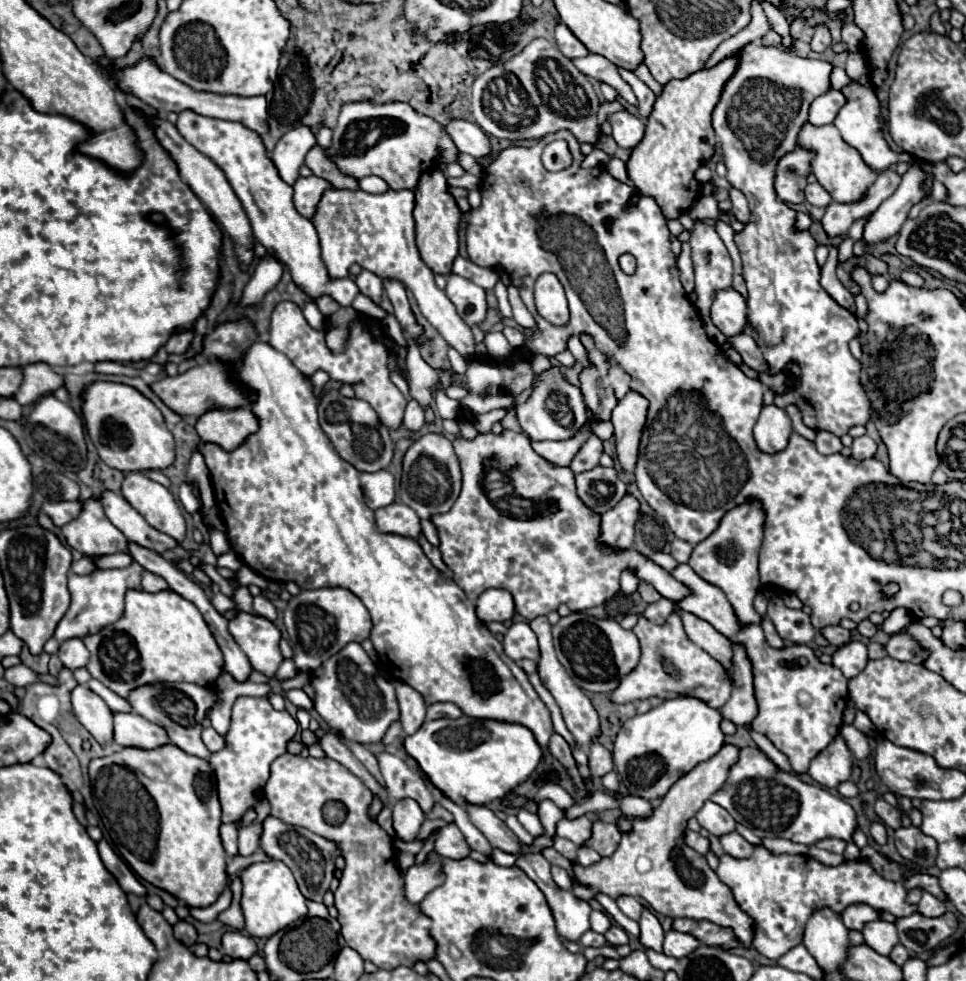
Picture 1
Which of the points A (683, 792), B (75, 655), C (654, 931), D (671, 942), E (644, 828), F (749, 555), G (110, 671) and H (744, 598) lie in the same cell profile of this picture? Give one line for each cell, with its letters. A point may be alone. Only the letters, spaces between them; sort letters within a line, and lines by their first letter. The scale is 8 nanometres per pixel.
A E
B
C
D
F H
G

